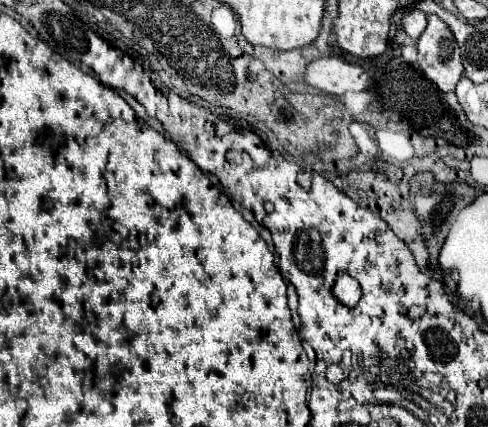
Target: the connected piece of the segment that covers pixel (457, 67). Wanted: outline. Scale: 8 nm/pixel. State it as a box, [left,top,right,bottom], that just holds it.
[417,16,463,90]

